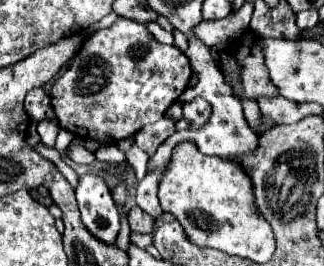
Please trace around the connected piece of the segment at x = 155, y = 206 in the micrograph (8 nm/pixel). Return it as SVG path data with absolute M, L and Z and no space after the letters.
M170 161L148 171L148 175L140 181L138 191L136 191L136 205L140 209L144 209L146 213L150 213L154 219L162 215L162 207L160 207L160 201L158 201L158 185L160 185L168 167L170 167Z

